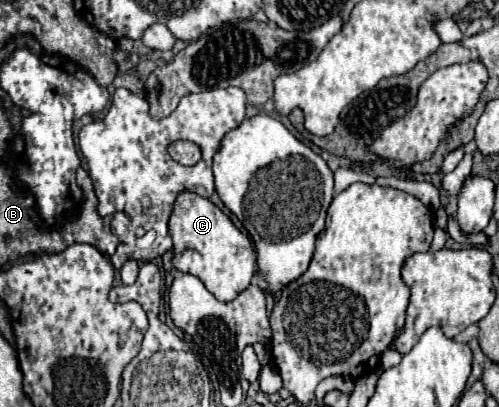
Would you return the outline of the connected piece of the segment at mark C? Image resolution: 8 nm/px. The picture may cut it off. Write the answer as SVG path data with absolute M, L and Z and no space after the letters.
M194 192L180 194L176 198L168 230L174 242L174 268L198 276L220 302L232 302L250 286L250 278L256 270L254 246L250 238L244 236L208 198L202 198Z

